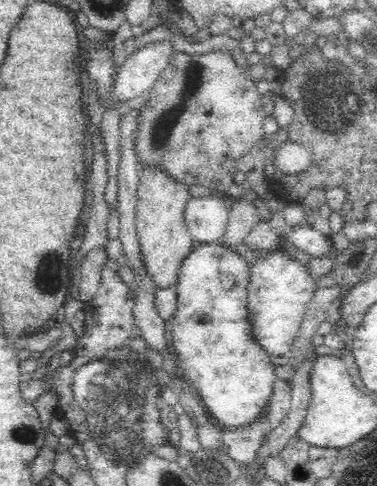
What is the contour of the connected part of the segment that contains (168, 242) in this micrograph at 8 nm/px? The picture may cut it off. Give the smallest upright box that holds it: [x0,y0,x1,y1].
[136,163,195,287]

